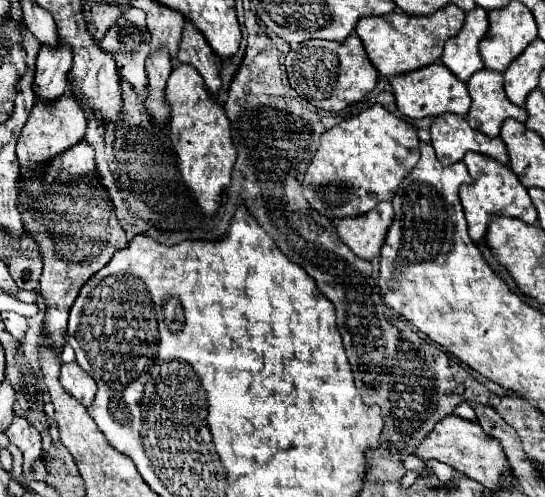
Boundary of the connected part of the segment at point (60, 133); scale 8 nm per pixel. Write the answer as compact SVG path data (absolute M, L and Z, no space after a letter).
M61 95L61 99L49 103L49 107L47 103L37 101L17 141L17 161L21 167L21 179L31 179L33 169L47 165L51 159L65 153L69 147L77 145L83 139L85 129L87 129L87 119L73 95Z

